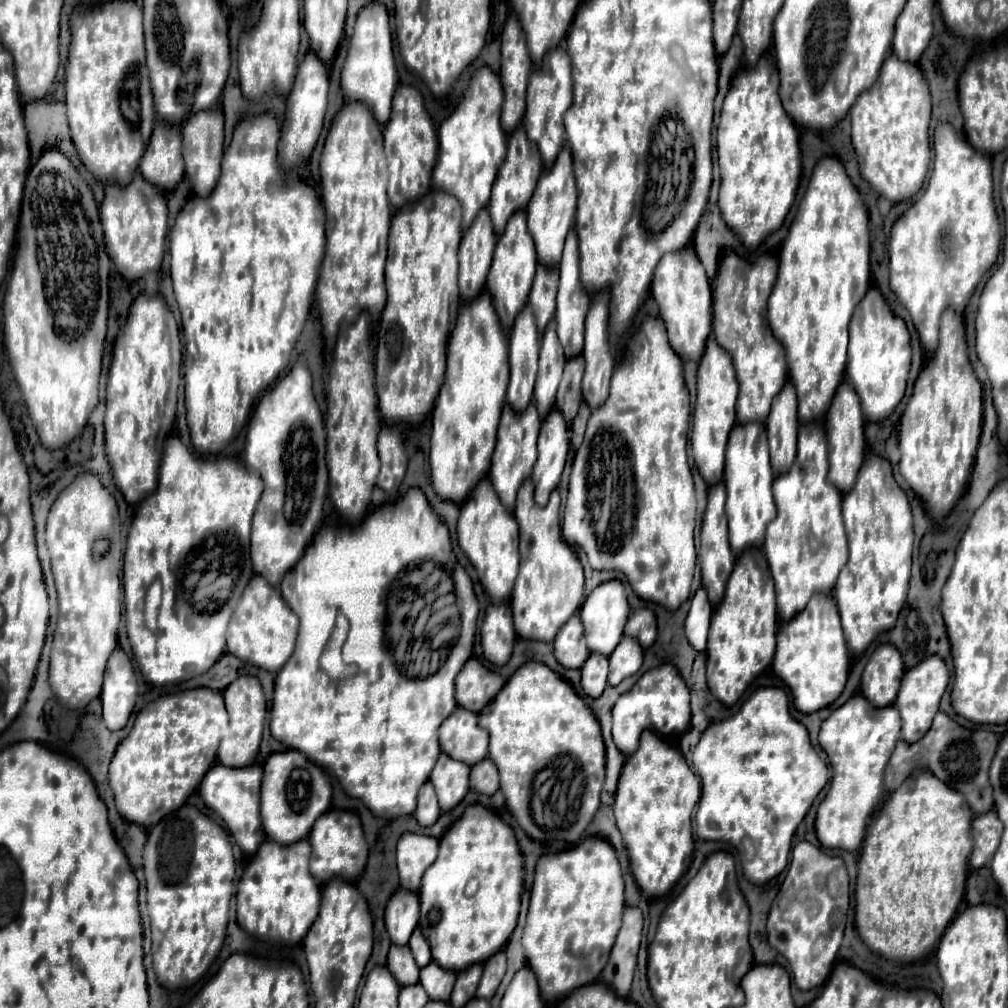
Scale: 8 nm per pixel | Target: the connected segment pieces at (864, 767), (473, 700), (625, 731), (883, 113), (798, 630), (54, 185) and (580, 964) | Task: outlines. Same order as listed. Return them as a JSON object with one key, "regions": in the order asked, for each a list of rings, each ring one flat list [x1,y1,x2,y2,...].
{"regions":[[[861,692,853,694,843,706,835,708,819,730,819,744,827,752,833,778,825,798,817,808,815,830,825,848,843,848,857,852,865,838,869,816,873,816,883,798,883,770,901,738,901,716,895,704,877,708]],[[471,656,457,674,455,684,457,684,457,694,455,694,457,702,463,704,463,708,481,712,483,704,487,704,487,700,491,700,499,692,505,680,491,668,483,666,479,658]],[[657,666,655,670,643,674,629,692,619,696,612,709,612,718,612,737,615,744,619,744,619,750,623,754,633,754,639,744,639,736,645,728,651,728,655,734,661,734,663,738,679,736,689,728,689,688,675,666]],[[891,54,879,72,877,82,865,90,851,108,851,140,859,158,861,176,871,188,891,202,901,202,919,192,929,160,931,92,921,68]],[[815,594,803,610,783,622,777,632,777,650,773,658,775,674,791,688,795,706,809,714,831,704,843,690,849,674,849,650,843,638,839,608,831,594]],[[57,148,43,152,27,174,17,228,15,266,3,302,3,324,9,362,41,444,45,448,61,448,81,434,99,400,97,386,107,330,107,308,97,312,89,326,91,332,85,332,81,340,67,342,55,334,53,314,49,312,43,276,37,264,37,240,51,236,67,238,67,244,75,246,75,250,105,250,99,204,69,158]],[[589,836,573,850,543,854,537,860,529,914,523,930,523,948,525,948,529,968,537,976,539,990,545,1002,561,1000,563,996,571,994,575,988,583,984,591,984,595,982,595,978,599,978,603,966,607,964,611,944,615,944,623,908,625,908,623,874,617,860,617,852,609,840,601,836]]]}

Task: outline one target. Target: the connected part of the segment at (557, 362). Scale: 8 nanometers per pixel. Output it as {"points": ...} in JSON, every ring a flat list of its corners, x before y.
{"points":[[551,318,541,338,539,372,537,372,537,384,535,384,535,404,539,408,541,418,545,418,555,404,555,392,557,392,563,364,565,364,565,354,557,340,555,326,557,326,555,318]]}

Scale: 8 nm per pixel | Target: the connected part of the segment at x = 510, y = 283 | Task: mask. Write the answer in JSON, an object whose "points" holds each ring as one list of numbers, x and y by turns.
{"points":[[517,210,509,218,505,232,497,238,495,256,493,256,493,262,489,268,489,276,487,276,487,290,491,292,499,320,503,322,503,326,507,330,511,328,515,316,521,312,521,308,527,302,527,296,529,296,529,290,533,284,533,276,535,276,535,266,537,266,537,252,535,252,533,238,527,230,527,216,523,210]]}

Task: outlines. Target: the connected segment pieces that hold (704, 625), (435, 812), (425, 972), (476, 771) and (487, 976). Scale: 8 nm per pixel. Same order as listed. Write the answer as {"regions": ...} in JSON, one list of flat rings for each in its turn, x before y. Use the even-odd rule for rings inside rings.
{"regions":[[[701,586,691,598,691,608,689,608,689,614,685,618,685,634,687,634,689,642,699,652,705,652,705,646,707,646,711,612,713,612,713,604,709,602,705,588]],[[427,780,427,782,421,786,421,790,419,790,415,818,419,820,419,824,431,826,431,824,439,818,439,814,441,814,441,810,439,810,439,802,437,802,435,788,433,788,431,780]],[[429,962,427,966,421,968,419,982,423,984,431,1000,449,1000,451,988,455,984,455,972,447,968,439,968,439,964,435,962]],[[483,758,481,762,471,766,471,788,491,796,499,788,499,772,491,758]],[[497,952,483,964,483,976,477,986,477,998,489,1000,495,994,497,986,501,984,503,974,505,974,505,954]]]}

